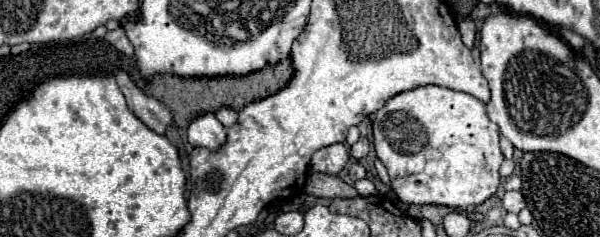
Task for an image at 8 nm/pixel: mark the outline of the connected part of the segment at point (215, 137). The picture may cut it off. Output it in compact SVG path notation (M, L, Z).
M198 117L188 127L188 143L226 143L226 127L216 117Z

